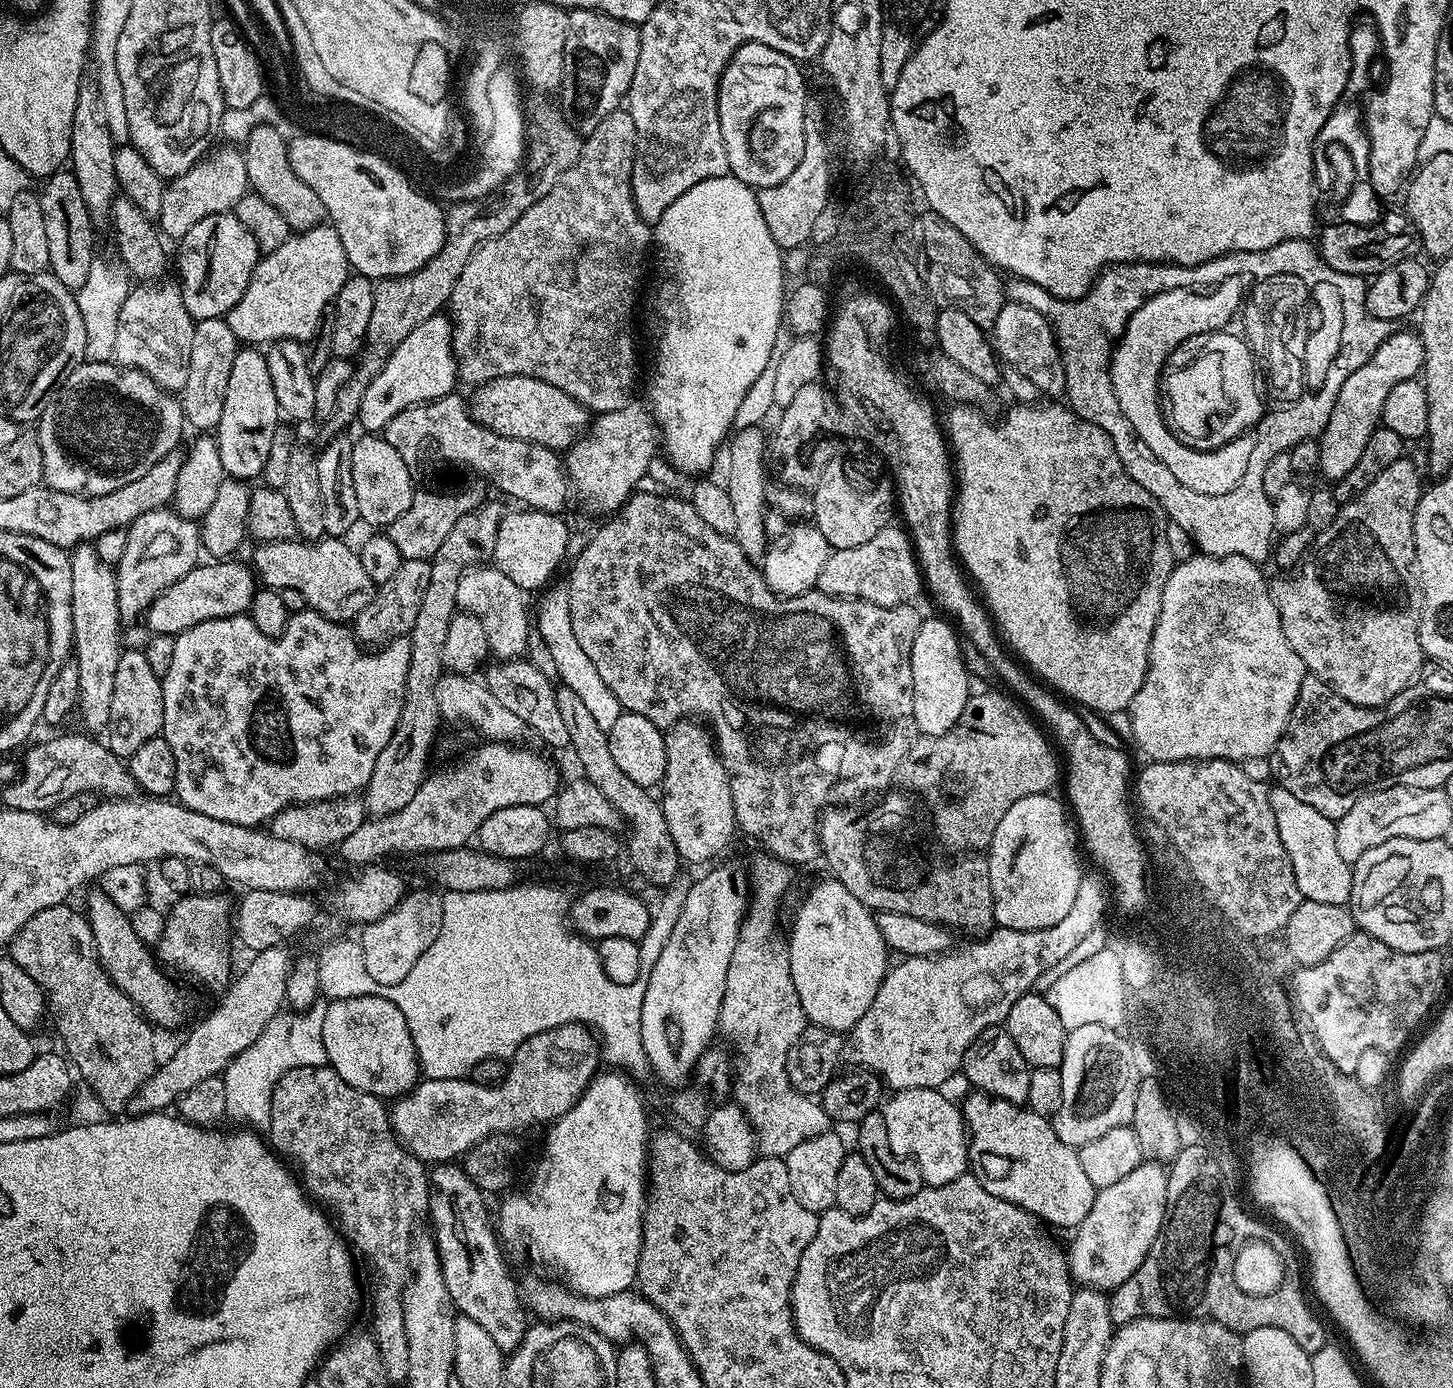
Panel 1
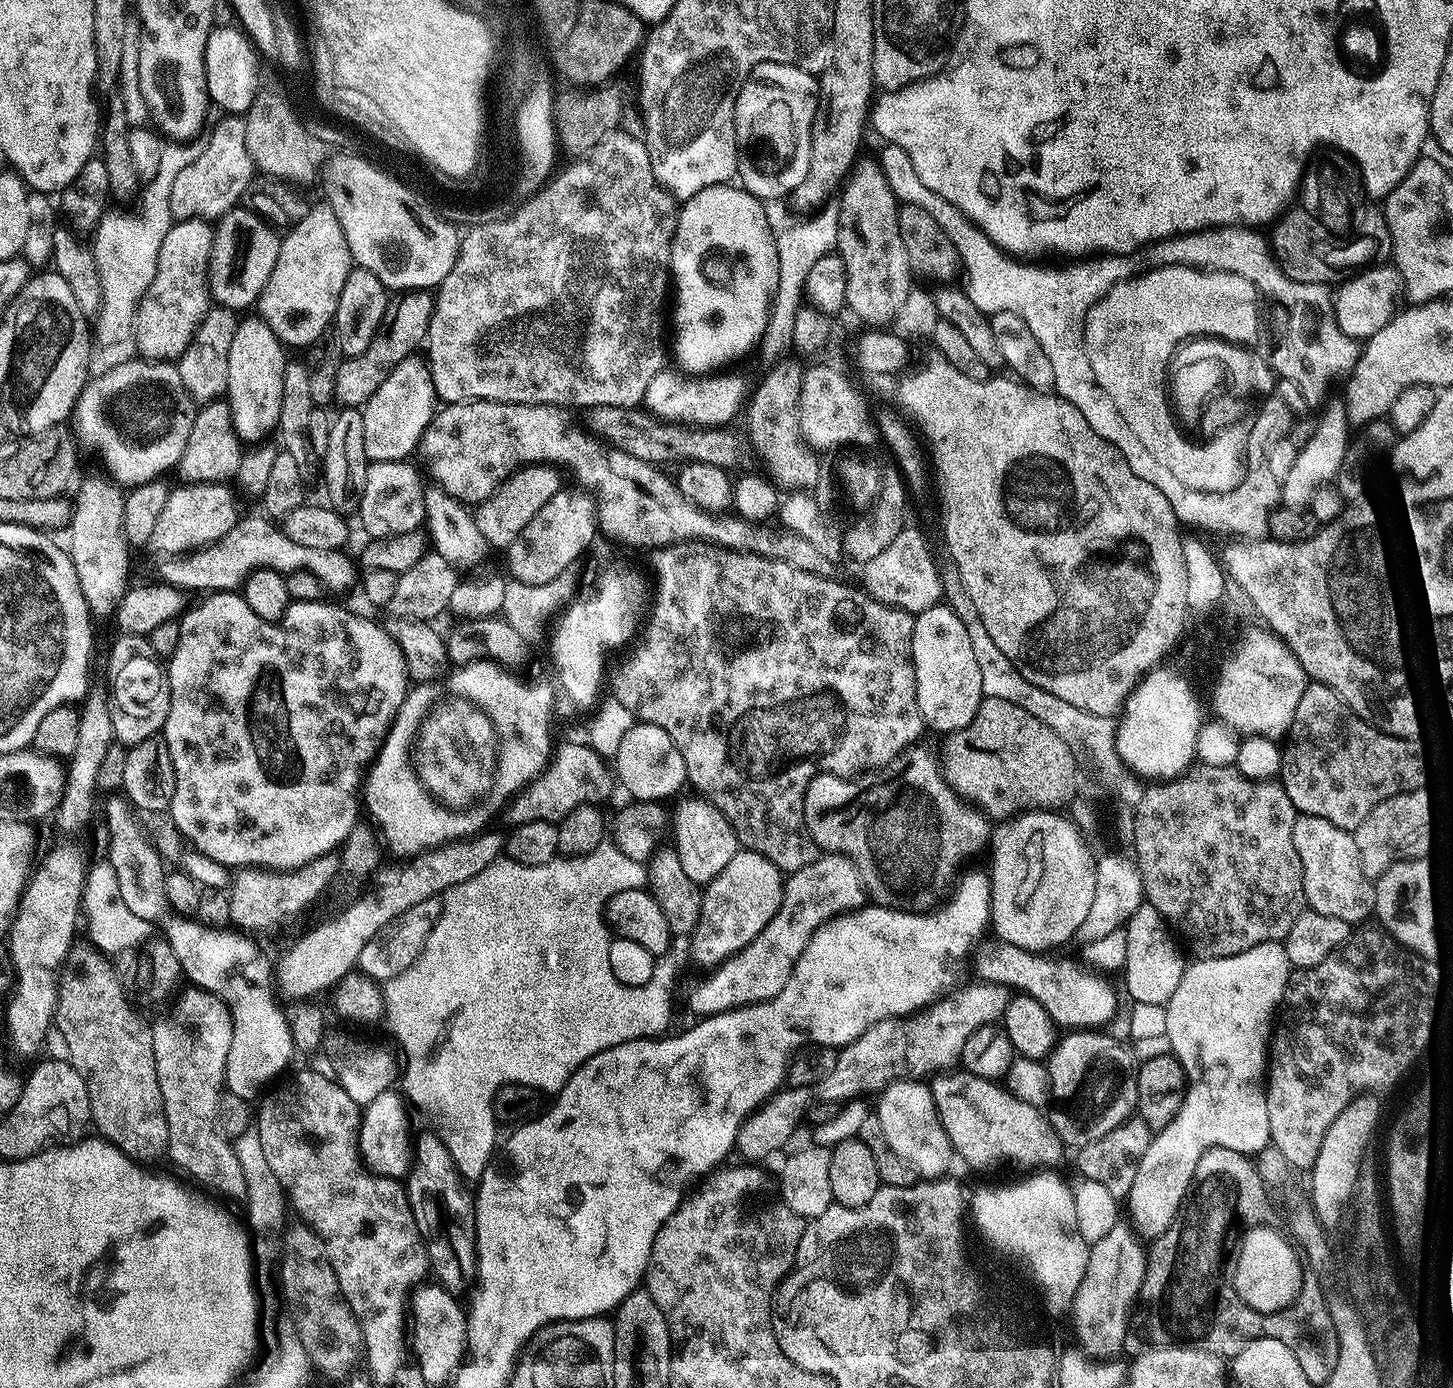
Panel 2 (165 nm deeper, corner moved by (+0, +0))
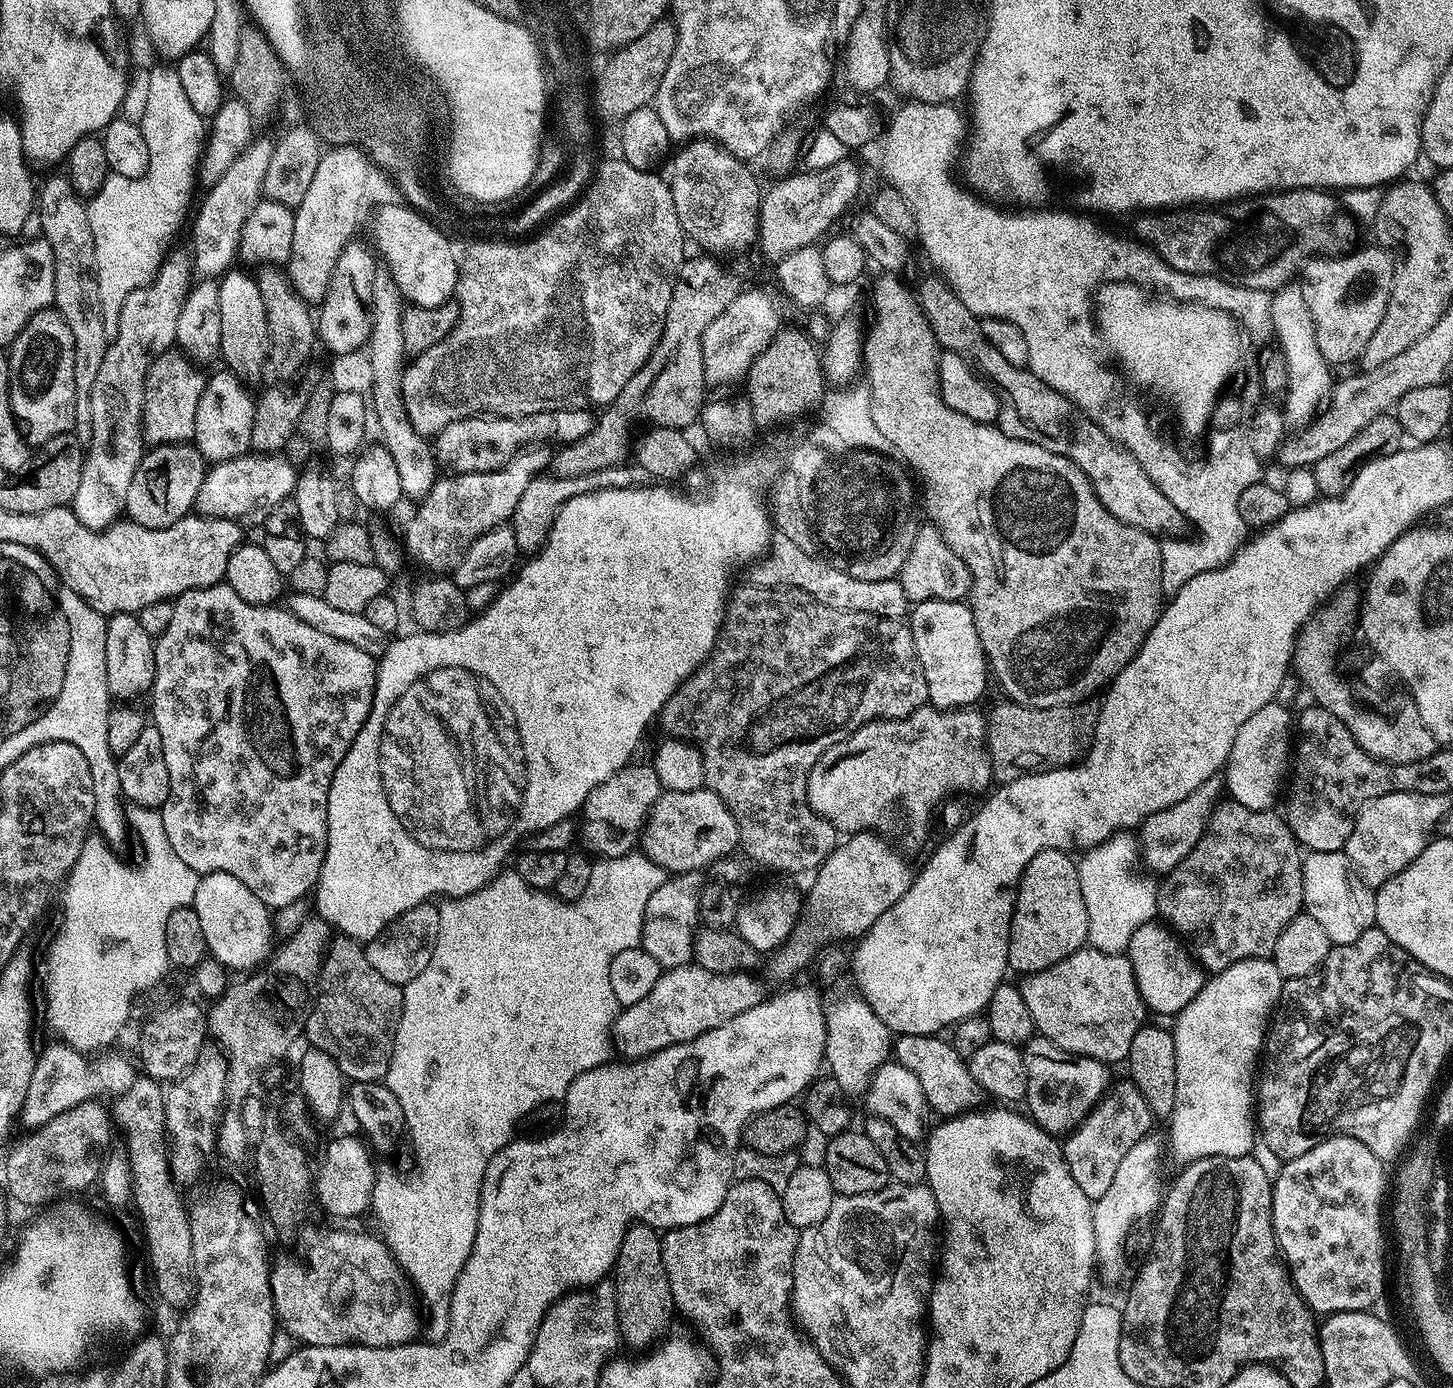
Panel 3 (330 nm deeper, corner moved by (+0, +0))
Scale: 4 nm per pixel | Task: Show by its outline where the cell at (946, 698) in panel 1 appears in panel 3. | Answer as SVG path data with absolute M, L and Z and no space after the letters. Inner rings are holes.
M927 600L911 609L910 627L918 662L926 678L928 704L951 710L975 705L990 684L988 660L974 626L972 609L959 600Z

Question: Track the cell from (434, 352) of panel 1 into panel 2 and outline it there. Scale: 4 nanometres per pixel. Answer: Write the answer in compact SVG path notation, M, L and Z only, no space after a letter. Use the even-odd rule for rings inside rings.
M409 358L401 362L397 368L390 374L390 378L386 378L386 382L382 382L382 386L378 386L378 390L374 390L374 394L368 399L366 403L362 406L363 411L363 435L365 438L365 454L367 459L374 464L393 464L396 460L407 461L409 459L408 455L415 453L417 449L420 447L420 439L424 436L424 431L426 430L426 426L430 423L434 415L434 407L432 408L432 404L435 405L437 403L436 392L432 389L432 380L428 377L427 365L423 359L416 360L417 358Z

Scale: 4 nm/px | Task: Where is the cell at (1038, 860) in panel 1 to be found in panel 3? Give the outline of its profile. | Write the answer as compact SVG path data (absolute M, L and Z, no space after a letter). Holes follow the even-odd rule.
M1047 848L1038 853L1024 867L1020 876L1020 883L1016 886L1016 905L1012 911L1012 925L1008 939L1008 967L1014 973L1027 974L1046 970L1062 958L1074 954L1085 947L1088 938L1088 919L1086 918L1086 902L1082 902L1082 890L1076 873L1078 864L1067 852L1060 852L1056 848Z

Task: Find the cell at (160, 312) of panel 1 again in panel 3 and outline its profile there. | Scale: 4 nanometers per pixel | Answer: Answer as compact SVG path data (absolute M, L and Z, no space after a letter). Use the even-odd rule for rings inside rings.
M253 139L239 158L218 178L214 187L203 193L204 201L192 220L192 256L190 260L197 268L204 271L208 278L220 278L237 263L238 247L242 226L250 210L262 199L262 178L266 174L266 166L270 166L273 141Z

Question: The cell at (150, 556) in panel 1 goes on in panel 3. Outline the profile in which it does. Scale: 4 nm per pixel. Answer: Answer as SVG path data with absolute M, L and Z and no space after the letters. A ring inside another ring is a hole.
M249 454L212 464L204 473L202 490L198 490L195 511L213 520L243 521L243 516L256 516L275 510L293 495L297 469L284 454Z

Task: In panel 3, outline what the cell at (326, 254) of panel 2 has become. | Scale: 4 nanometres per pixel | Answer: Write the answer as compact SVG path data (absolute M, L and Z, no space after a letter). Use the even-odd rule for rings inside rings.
M329 147L318 162L318 170L306 190L302 202L294 209L294 244L290 246L290 258L286 265L286 275L294 286L296 293L309 304L319 306L330 282L330 274L334 274L334 262L338 262L338 254L357 235L356 223L360 220L360 207L364 204L364 195L368 192L368 156L353 147Z

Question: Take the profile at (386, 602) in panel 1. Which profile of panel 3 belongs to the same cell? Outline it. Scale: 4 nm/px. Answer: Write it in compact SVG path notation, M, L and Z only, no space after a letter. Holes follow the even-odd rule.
M529 446L493 472L441 475L424 499L415 505L416 513L404 528L402 548L407 559L421 564L428 574L455 572L462 558L466 558L466 550L482 534L511 521L526 486L530 486L533 476L549 467L553 453L548 446Z

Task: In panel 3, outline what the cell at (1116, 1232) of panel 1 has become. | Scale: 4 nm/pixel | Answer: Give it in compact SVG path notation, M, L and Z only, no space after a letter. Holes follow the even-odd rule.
M1271 959L1240 960L1209 975L1200 993L1175 1017L1176 1028L1171 1033L1176 1055L1176 1097L1167 1124L1172 1152L1184 1160L1180 1162L1195 1162L1207 1156L1246 1156L1253 1151L1254 1077L1262 1056L1262 1037L1270 1027L1268 1009L1271 1011L1279 1004L1284 982Z

